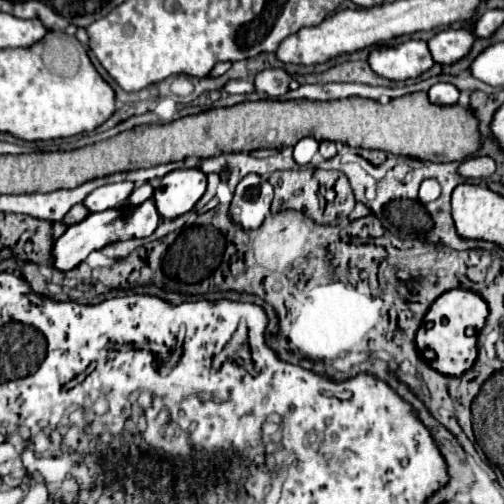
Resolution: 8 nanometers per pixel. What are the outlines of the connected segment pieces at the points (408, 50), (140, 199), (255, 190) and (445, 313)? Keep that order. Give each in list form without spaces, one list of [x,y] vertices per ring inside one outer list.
[[[408,39],[394,47],[388,47],[388,45],[374,47],[368,55],[368,63],[380,77],[386,77],[392,81],[418,77],[434,65],[428,45],[422,39],[420,41]]]
[[[144,183],[144,185],[140,185],[140,187],[134,189],[134,193],[132,193],[130,199],[128,199],[128,205],[130,205],[130,207],[136,207],[136,205],[144,203],[146,199],[150,199],[152,193],[154,193],[154,187],[152,187],[150,183]]]
[[[256,173],[246,175],[236,191],[230,205],[230,217],[234,223],[244,229],[258,229],[264,217],[270,213],[270,203],[274,197],[274,189],[268,179],[258,177]]]
[[[450,289],[432,303],[416,333],[416,345],[420,351],[432,349],[436,353],[436,361],[430,363],[430,367],[438,373],[462,375],[474,365],[478,357],[478,333],[484,327],[486,317],[488,305],[478,293],[466,289]]]

